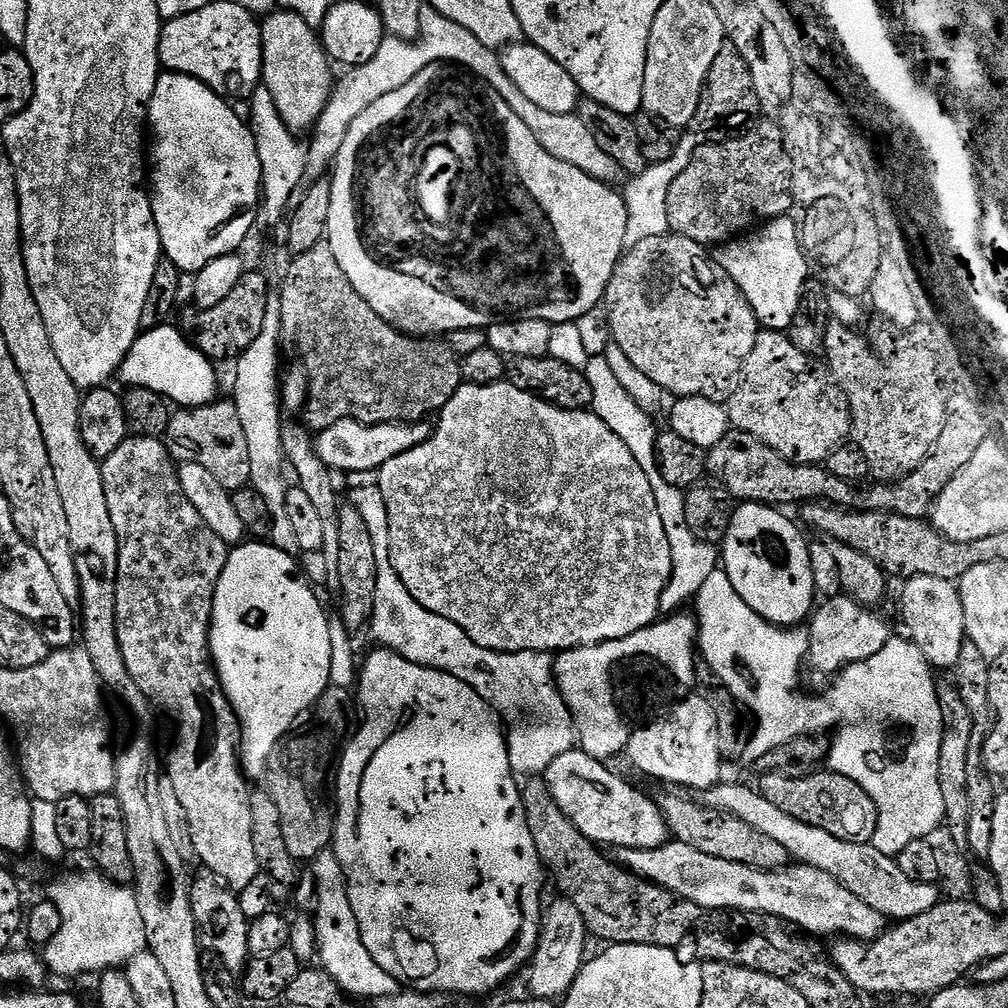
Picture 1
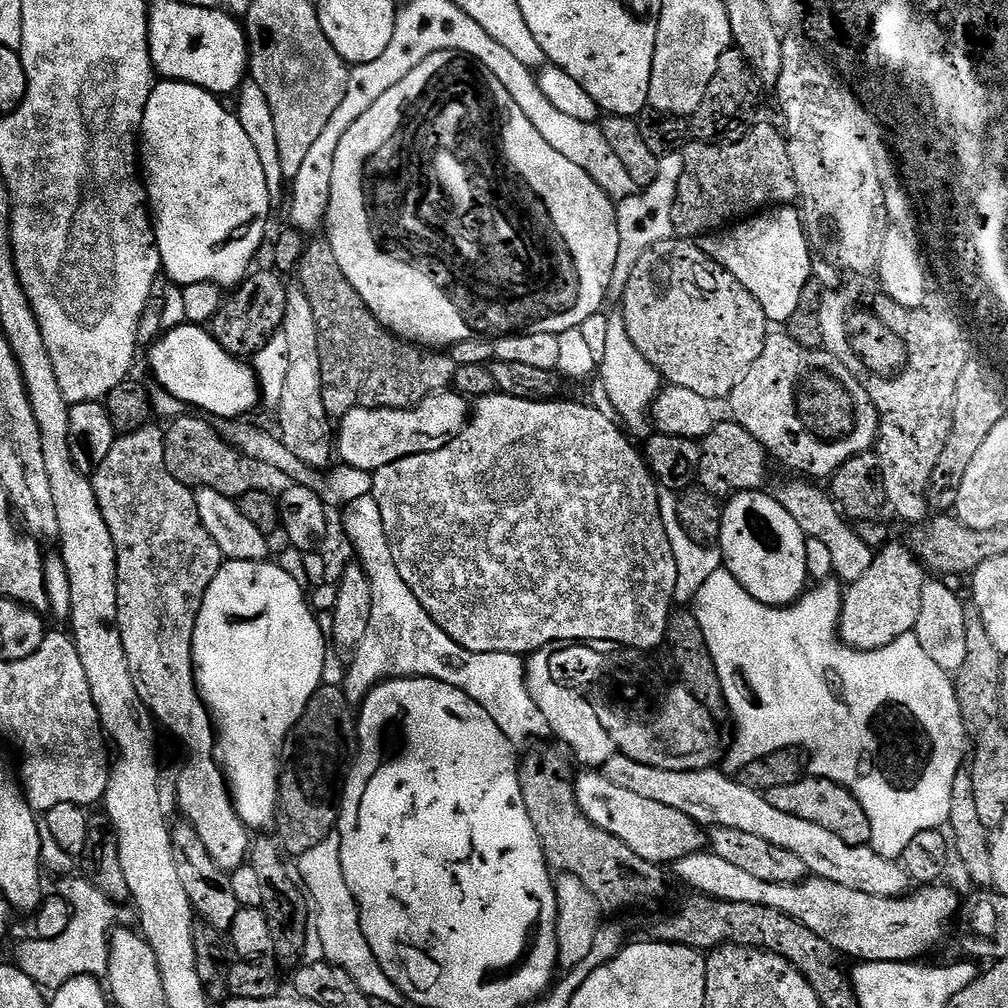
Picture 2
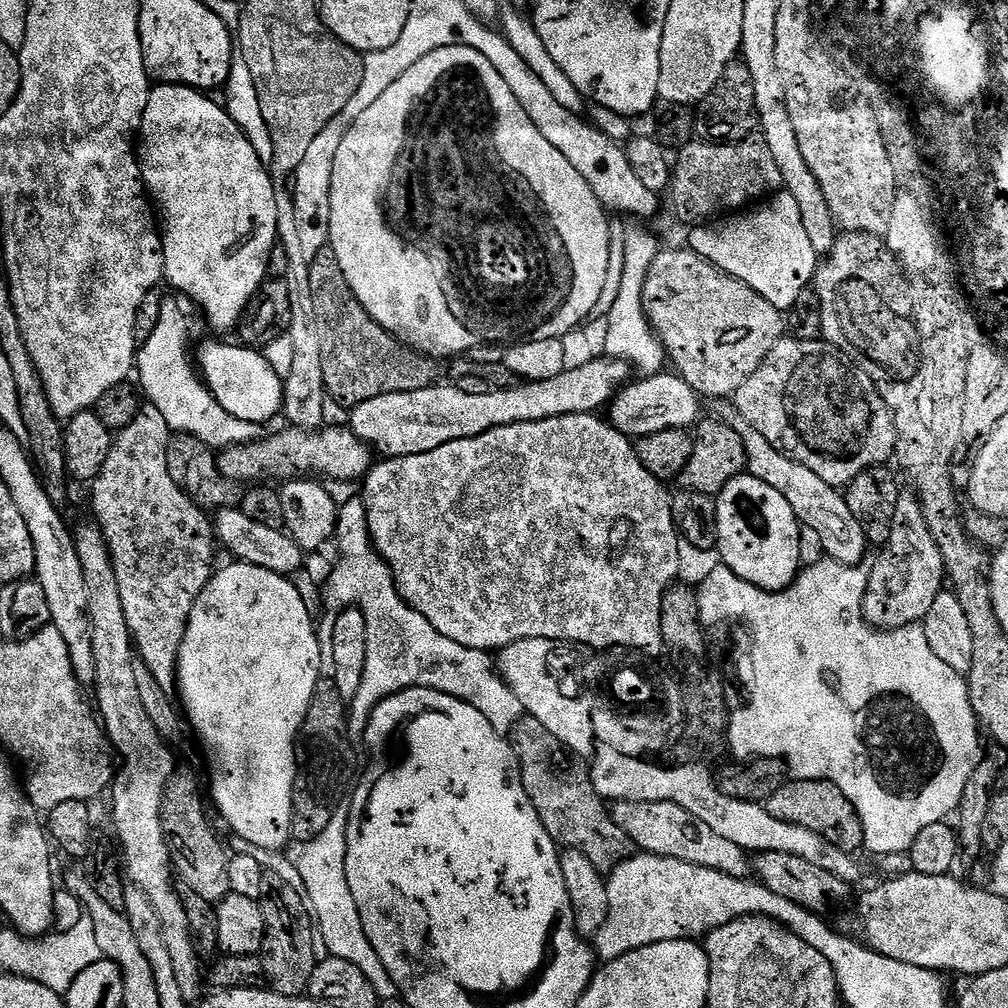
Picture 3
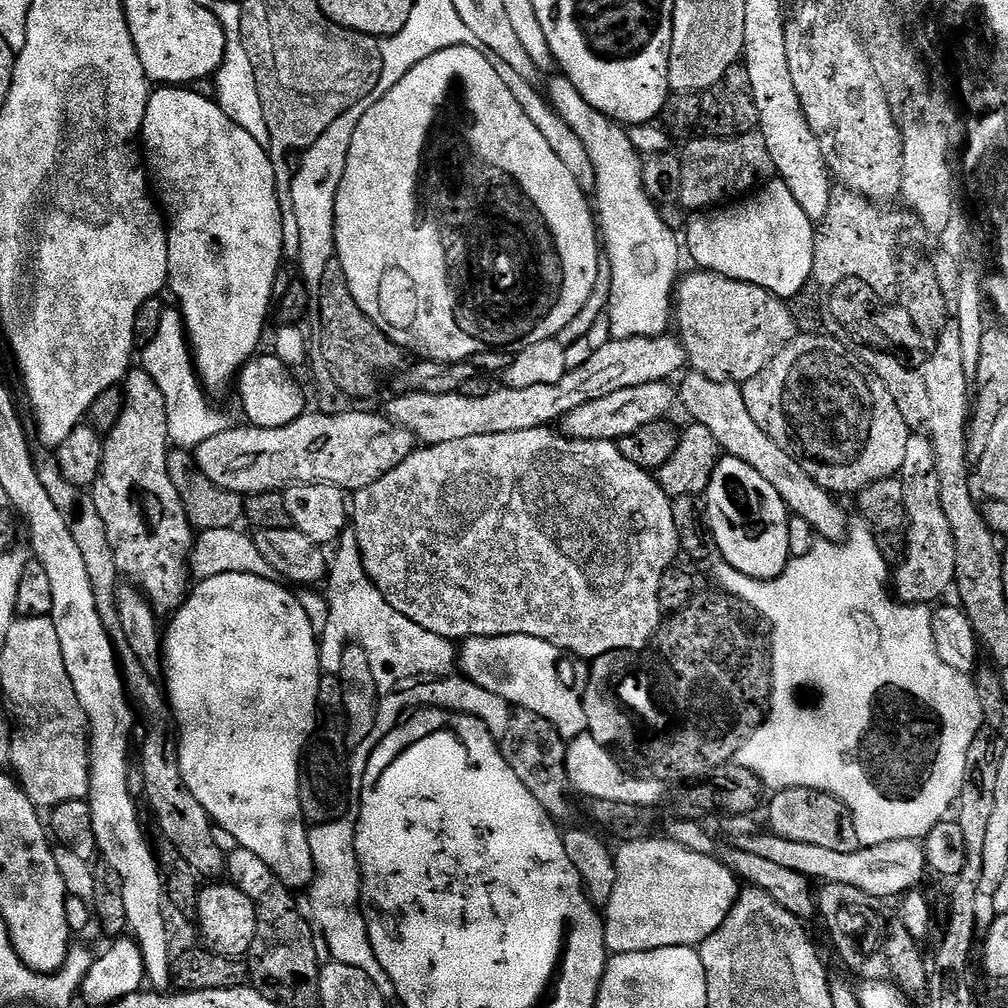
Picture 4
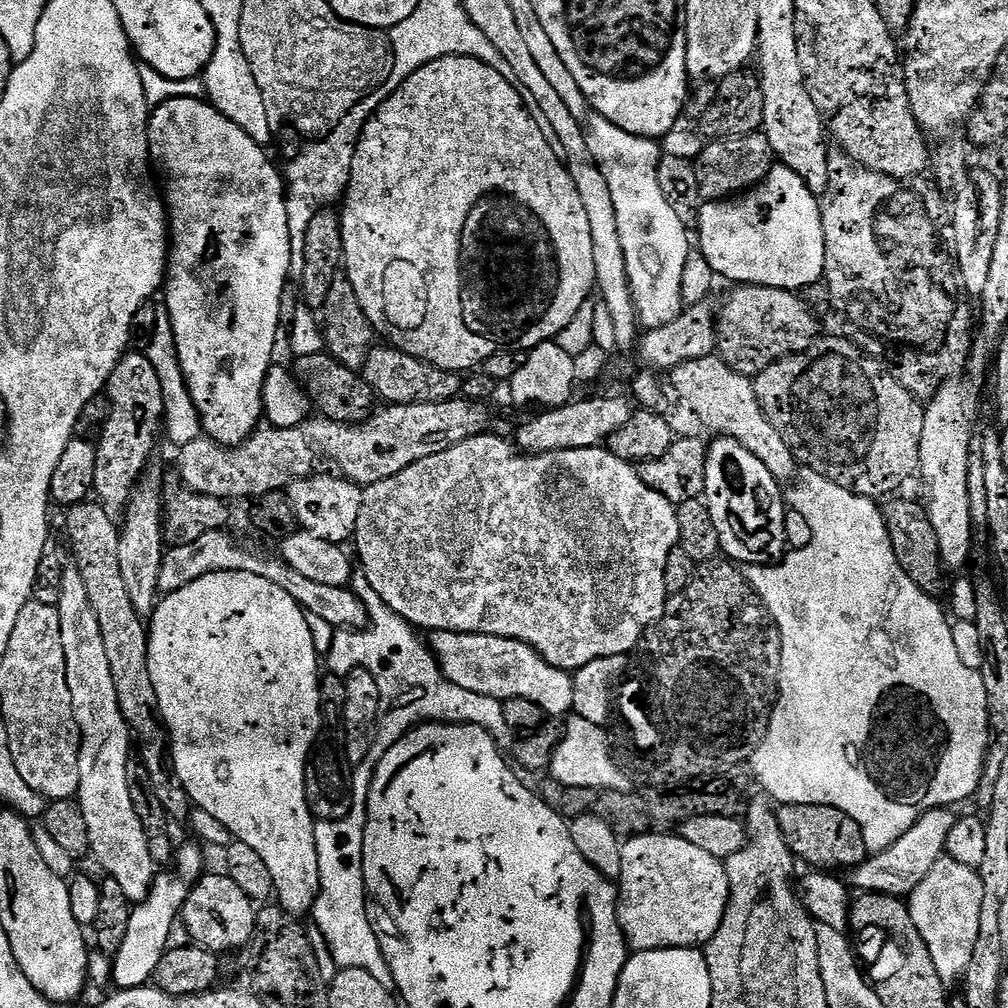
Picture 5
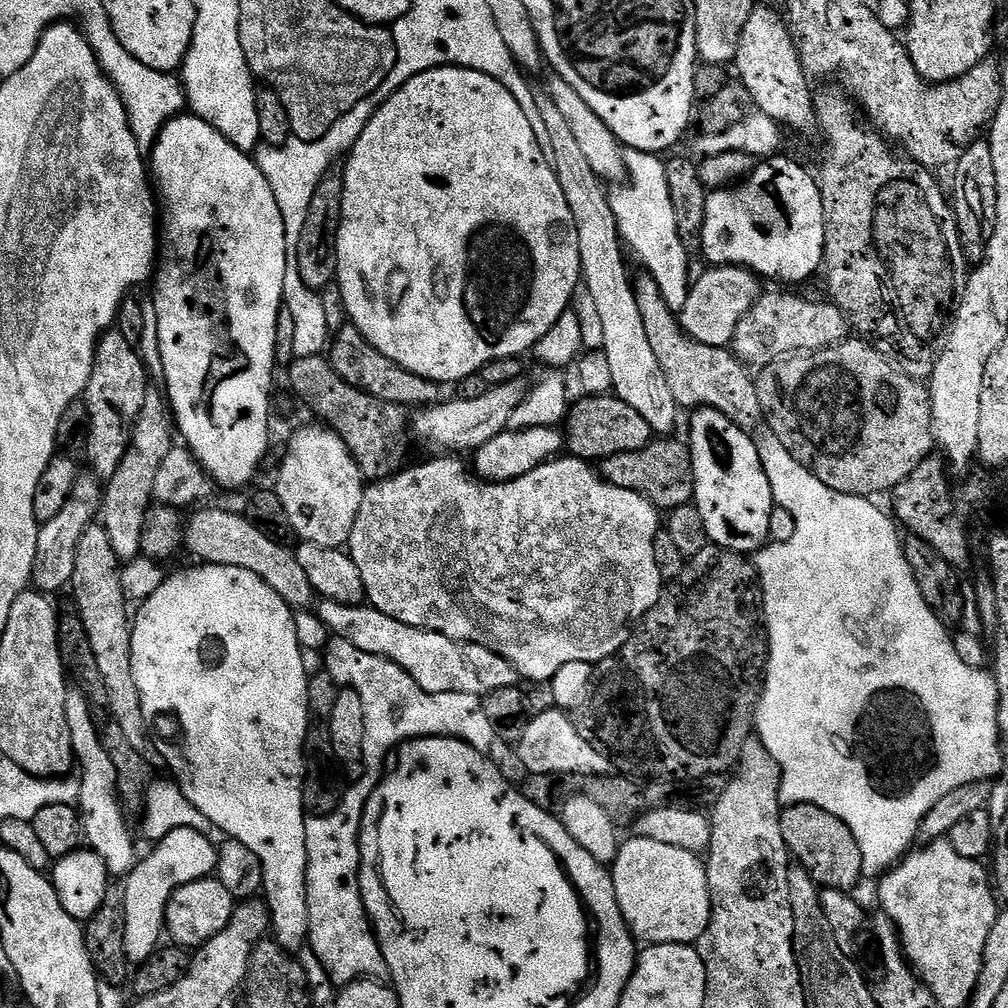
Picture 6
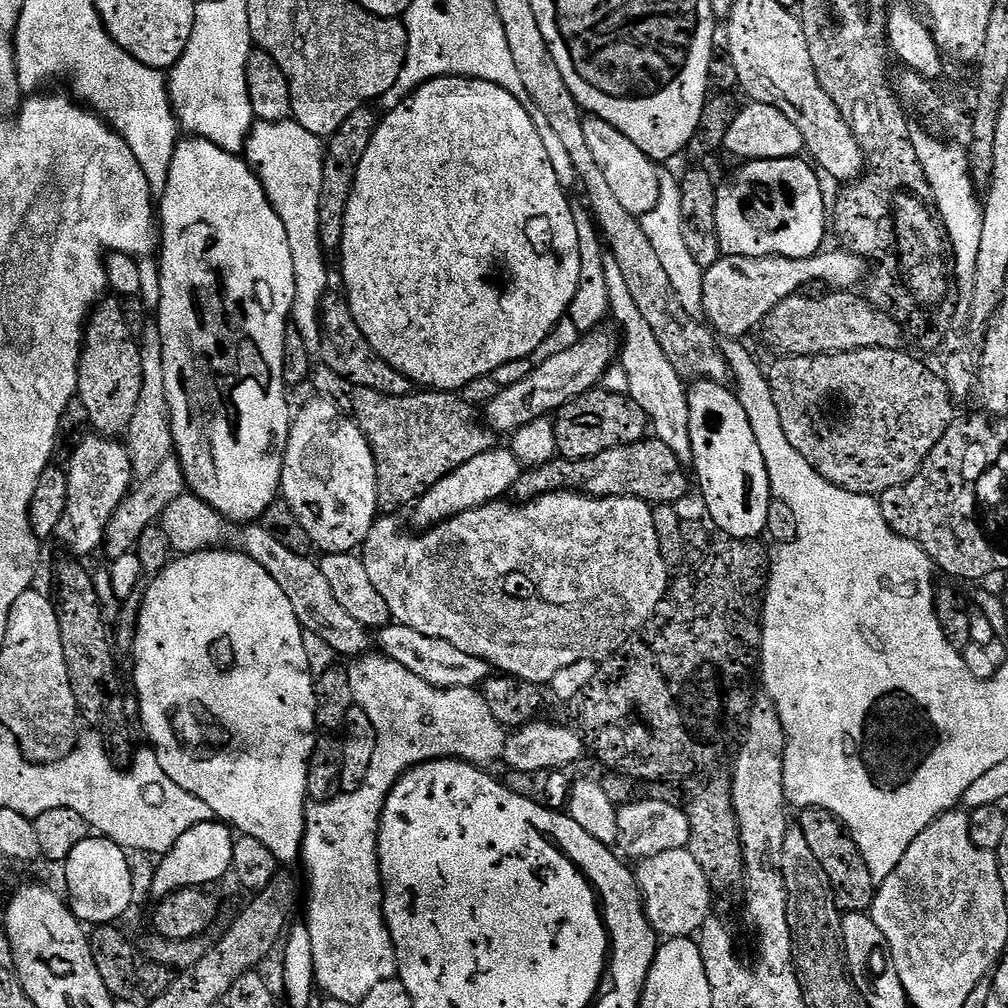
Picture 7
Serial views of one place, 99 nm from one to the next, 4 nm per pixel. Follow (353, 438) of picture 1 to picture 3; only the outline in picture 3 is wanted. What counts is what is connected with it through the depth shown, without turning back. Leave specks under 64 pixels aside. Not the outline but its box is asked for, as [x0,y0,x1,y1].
[350,358,630,457]

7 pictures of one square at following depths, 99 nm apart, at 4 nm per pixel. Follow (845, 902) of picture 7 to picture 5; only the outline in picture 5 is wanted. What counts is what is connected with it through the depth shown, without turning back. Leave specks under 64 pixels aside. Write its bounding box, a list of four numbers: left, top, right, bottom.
[775,804,869,870]

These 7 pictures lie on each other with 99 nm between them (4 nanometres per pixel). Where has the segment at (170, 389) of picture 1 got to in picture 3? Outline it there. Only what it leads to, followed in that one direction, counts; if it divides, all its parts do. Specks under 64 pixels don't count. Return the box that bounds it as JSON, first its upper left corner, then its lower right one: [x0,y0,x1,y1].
[198,344,284,425]

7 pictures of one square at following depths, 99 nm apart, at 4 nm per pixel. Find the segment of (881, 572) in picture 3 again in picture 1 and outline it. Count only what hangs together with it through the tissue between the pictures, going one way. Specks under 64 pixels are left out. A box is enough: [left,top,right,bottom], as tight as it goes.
[807,594,893,677]

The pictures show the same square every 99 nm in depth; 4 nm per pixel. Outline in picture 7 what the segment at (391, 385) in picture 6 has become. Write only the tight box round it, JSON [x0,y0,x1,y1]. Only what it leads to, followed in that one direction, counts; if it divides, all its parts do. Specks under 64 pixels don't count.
[318,294,413,397]

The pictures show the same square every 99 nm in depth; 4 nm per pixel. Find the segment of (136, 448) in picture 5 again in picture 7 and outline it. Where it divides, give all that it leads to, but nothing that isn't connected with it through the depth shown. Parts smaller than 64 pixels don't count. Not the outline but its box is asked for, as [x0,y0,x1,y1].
[76,298,142,438]

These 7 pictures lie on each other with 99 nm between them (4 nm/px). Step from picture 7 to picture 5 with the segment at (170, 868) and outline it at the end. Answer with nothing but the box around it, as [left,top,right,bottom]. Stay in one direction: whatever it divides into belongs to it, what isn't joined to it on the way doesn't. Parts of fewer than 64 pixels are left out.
[112,844,205,989]

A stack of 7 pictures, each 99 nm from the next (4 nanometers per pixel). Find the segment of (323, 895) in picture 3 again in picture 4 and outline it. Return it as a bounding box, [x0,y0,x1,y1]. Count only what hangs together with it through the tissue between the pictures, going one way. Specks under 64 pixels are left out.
[308,818,391,990]

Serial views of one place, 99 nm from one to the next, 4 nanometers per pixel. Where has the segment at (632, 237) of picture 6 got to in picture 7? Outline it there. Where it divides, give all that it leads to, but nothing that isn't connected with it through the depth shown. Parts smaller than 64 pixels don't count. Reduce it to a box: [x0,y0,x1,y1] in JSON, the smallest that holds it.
[639,170,704,318]

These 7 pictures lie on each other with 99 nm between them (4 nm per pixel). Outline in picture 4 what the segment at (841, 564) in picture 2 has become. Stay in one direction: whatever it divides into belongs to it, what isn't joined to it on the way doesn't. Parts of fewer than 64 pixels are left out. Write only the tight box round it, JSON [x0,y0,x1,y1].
[678,371,850,541]

